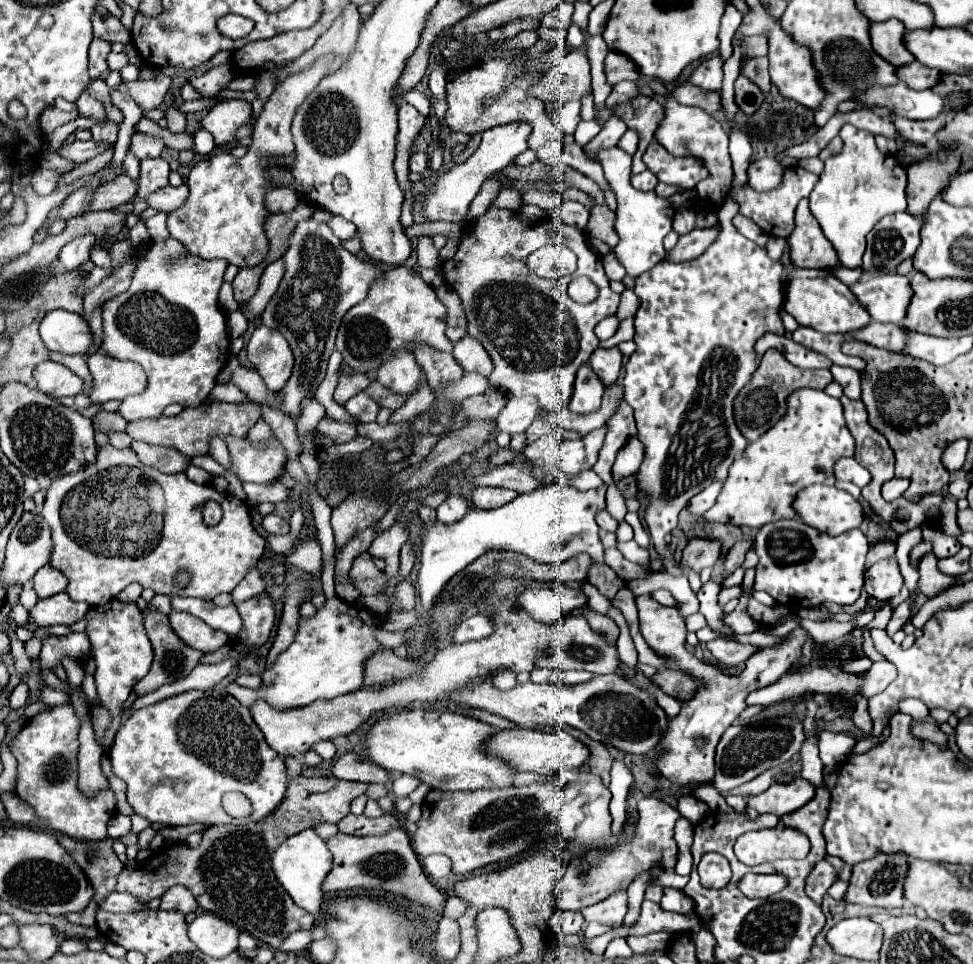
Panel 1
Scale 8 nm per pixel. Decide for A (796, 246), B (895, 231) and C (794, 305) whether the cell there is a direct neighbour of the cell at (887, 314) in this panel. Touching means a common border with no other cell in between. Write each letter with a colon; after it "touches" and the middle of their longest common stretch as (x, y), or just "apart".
A: apart
B: touches (880, 275)
C: touches (861, 302)

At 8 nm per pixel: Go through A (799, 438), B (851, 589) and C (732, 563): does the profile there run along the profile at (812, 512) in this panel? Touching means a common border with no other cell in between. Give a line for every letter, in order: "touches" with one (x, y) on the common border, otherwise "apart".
A: touches (806, 487)
B: touches (824, 531)
C: apart

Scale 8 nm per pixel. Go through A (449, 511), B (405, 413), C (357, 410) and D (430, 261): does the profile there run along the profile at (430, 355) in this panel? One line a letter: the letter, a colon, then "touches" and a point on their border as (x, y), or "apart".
A: apart
B: touches (428, 383)
C: apart
D: apart

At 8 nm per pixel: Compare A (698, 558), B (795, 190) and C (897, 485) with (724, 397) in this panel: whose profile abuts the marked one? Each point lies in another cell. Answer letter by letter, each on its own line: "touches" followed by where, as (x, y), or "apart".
A: touches (681, 567)
B: touches (735, 203)
C: apart

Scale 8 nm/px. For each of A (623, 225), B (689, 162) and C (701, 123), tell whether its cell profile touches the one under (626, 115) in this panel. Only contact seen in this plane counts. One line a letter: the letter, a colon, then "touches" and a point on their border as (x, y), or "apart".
A: touches (631, 164)
B: touches (643, 154)
C: touches (658, 123)

